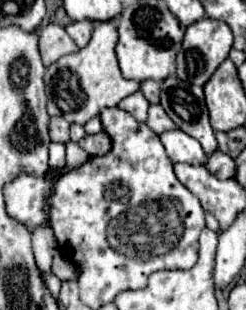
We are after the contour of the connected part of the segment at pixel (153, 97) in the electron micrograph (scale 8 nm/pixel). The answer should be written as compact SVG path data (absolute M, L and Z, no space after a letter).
M145 81L145 83L141 83L141 91L143 91L143 95L147 97L149 103L159 103L159 93L161 93L161 89L159 89L157 83Z

